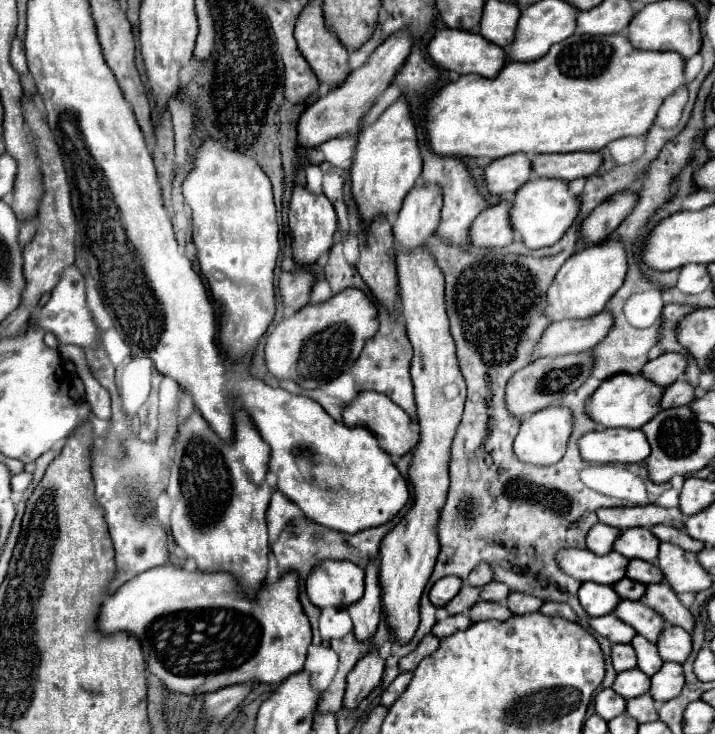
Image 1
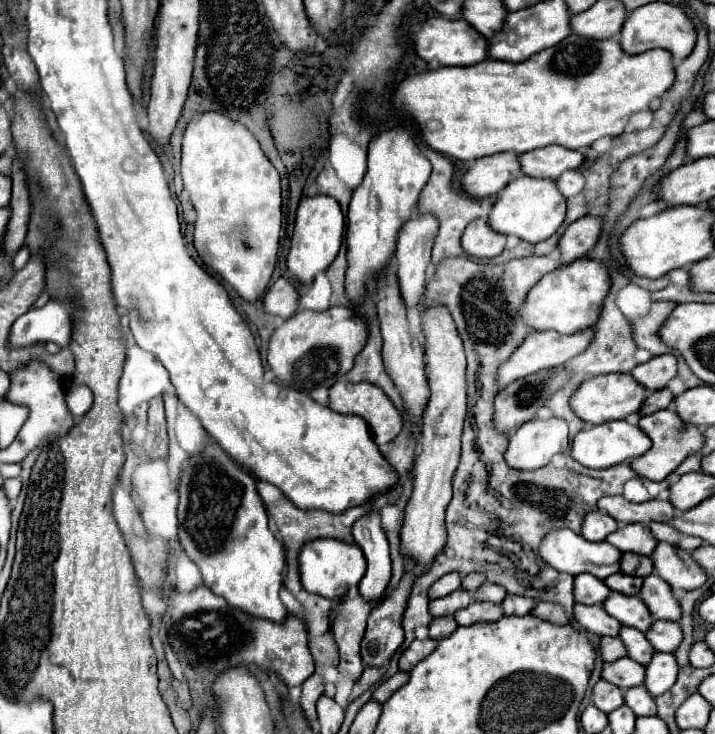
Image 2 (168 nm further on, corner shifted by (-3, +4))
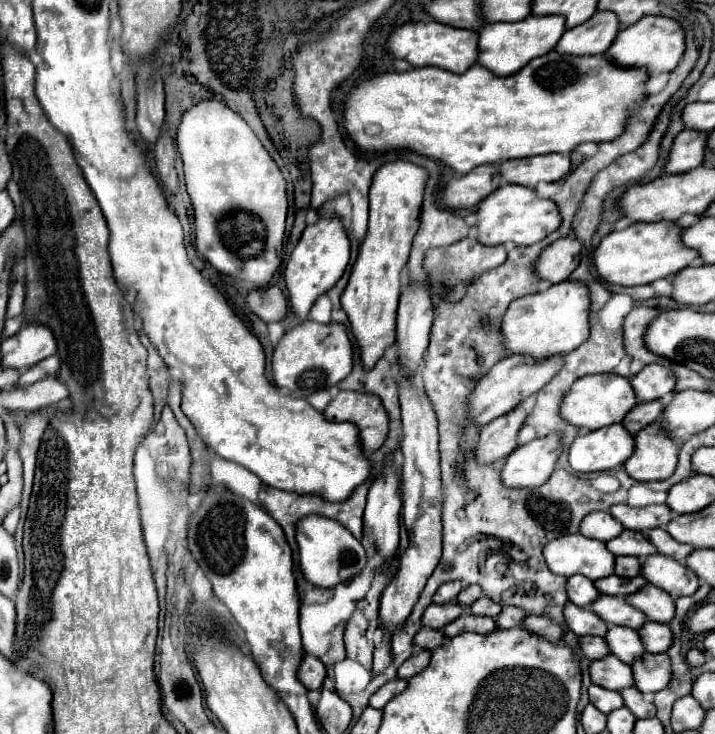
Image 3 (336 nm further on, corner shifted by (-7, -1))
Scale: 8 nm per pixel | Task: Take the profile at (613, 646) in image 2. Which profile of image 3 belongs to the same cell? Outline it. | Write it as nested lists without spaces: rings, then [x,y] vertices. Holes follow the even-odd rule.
[[[579,637],[579,647],[583,651],[583,655],[587,659],[603,659],[605,655],[609,655],[607,643],[603,641],[603,637]]]

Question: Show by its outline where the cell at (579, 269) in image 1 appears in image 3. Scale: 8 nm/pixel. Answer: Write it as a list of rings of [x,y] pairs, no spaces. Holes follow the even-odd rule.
[[[563,281],[551,285],[543,293],[533,293],[515,299],[501,321],[501,335],[505,349],[511,355],[527,355],[535,361],[571,353],[571,349],[577,349],[583,341],[587,341],[589,303],[591,301],[587,287],[577,281]]]

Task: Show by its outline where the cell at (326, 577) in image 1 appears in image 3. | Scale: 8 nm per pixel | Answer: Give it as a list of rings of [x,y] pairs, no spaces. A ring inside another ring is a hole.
[[[323,515],[301,517],[295,525],[295,539],[299,545],[299,567],[305,579],[319,587],[335,587],[355,577],[367,563],[363,545],[335,519]]]

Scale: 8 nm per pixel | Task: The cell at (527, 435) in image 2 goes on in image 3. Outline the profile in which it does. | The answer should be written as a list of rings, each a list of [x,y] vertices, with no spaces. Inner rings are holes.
[[[541,437],[517,447],[505,461],[501,481],[511,489],[533,489],[543,485],[561,455],[561,437]]]

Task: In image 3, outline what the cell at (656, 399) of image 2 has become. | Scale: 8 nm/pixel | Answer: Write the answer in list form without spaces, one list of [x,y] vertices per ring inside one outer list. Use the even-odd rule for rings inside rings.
[[[649,401],[649,403],[637,403],[623,419],[623,427],[631,433],[637,435],[643,427],[655,423],[663,413],[663,403],[661,401]]]

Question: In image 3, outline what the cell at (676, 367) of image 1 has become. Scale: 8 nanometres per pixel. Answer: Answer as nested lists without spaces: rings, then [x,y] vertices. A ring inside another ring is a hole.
[[[645,365],[635,377],[631,377],[637,401],[655,401],[671,393],[675,387],[675,375],[663,365]]]

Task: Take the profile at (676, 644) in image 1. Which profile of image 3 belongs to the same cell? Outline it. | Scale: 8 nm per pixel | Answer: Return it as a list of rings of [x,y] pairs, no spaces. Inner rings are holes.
[[[645,621],[637,633],[649,653],[665,653],[665,649],[669,649],[669,645],[673,641],[673,633],[671,633],[669,625],[665,625],[665,623]]]

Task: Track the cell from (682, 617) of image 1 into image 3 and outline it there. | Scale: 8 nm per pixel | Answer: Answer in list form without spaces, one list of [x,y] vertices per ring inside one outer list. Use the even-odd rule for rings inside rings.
[[[643,585],[633,595],[627,595],[627,603],[647,615],[647,619],[657,623],[669,623],[675,615],[675,603],[669,593],[655,589],[655,585]]]

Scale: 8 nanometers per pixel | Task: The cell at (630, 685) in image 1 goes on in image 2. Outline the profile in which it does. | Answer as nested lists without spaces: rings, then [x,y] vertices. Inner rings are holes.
[[[621,658],[617,662],[605,664],[603,680],[619,686],[621,690],[629,690],[633,686],[641,686],[645,682],[645,666],[635,660]]]

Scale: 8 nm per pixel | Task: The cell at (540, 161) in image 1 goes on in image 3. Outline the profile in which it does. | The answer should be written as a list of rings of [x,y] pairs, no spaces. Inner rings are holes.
[[[549,153],[539,157],[503,161],[499,165],[499,175],[503,177],[503,181],[507,179],[507,183],[535,187],[539,181],[547,181],[547,183],[561,181],[569,173],[569,167],[571,161],[567,155]]]

